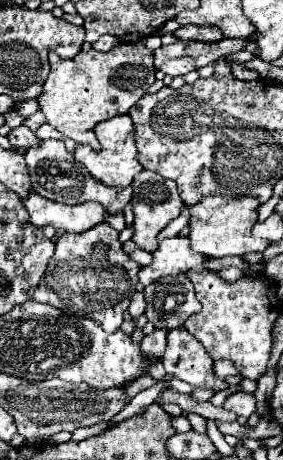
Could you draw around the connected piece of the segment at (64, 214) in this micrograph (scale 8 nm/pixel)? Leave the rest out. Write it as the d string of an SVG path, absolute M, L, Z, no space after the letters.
M31 192L27 200L23 200L25 208L29 210L31 224L37 228L53 226L57 232L73 232L81 234L105 220L109 214L97 202L85 202L81 206L67 206L51 202L37 192Z

